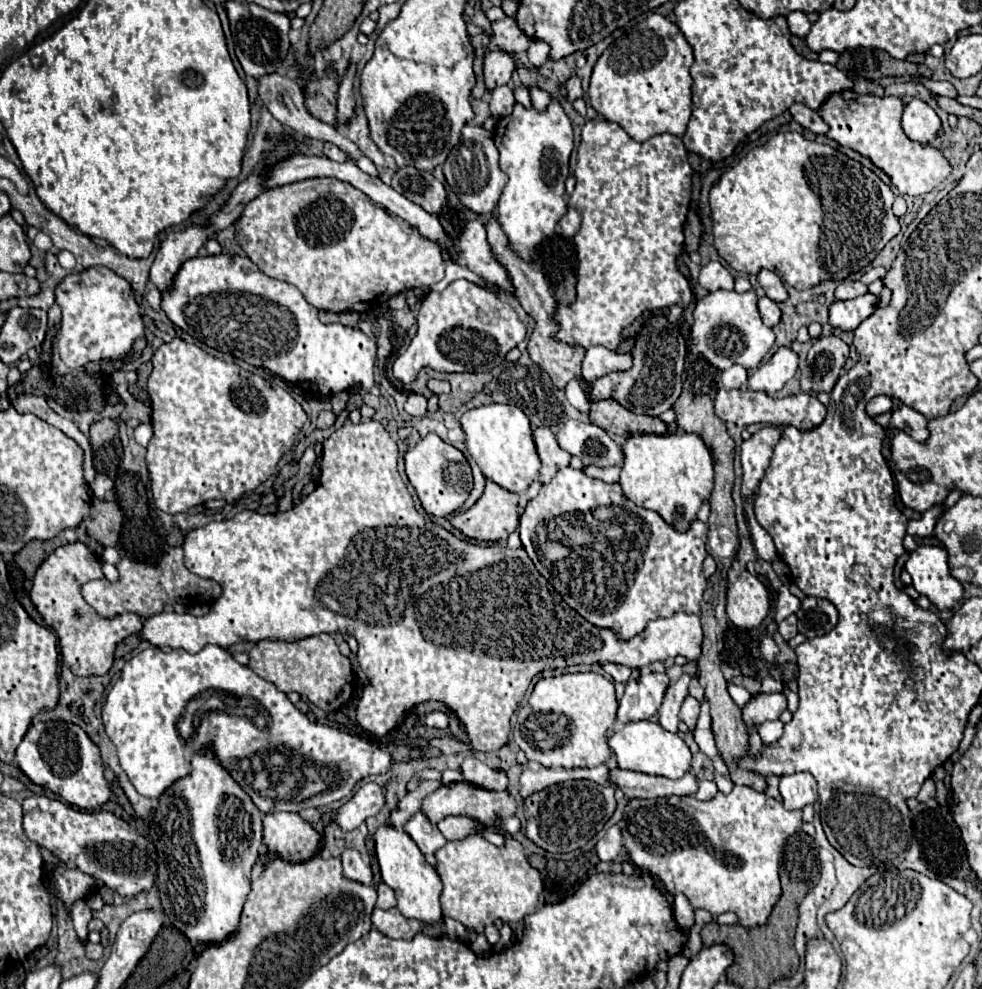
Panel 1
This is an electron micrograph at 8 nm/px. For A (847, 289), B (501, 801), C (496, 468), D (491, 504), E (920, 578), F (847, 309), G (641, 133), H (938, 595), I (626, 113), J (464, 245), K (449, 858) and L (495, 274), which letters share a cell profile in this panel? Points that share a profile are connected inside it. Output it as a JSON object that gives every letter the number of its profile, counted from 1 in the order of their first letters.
{"A":1,"B":2,"C":3,"D":4,"E":5,"F":6,"G":7,"H":5,"I":7,"J":8,"K":9,"L":8}

